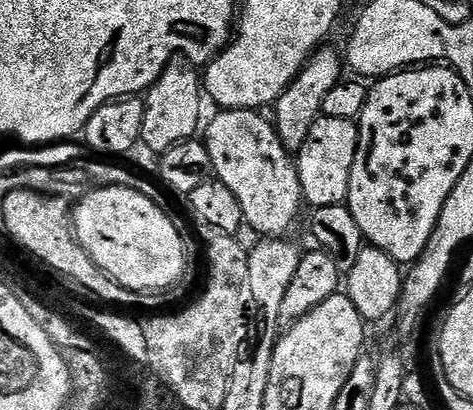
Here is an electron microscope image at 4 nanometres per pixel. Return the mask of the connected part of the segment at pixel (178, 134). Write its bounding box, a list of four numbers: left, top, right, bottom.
[142,63,204,154]

